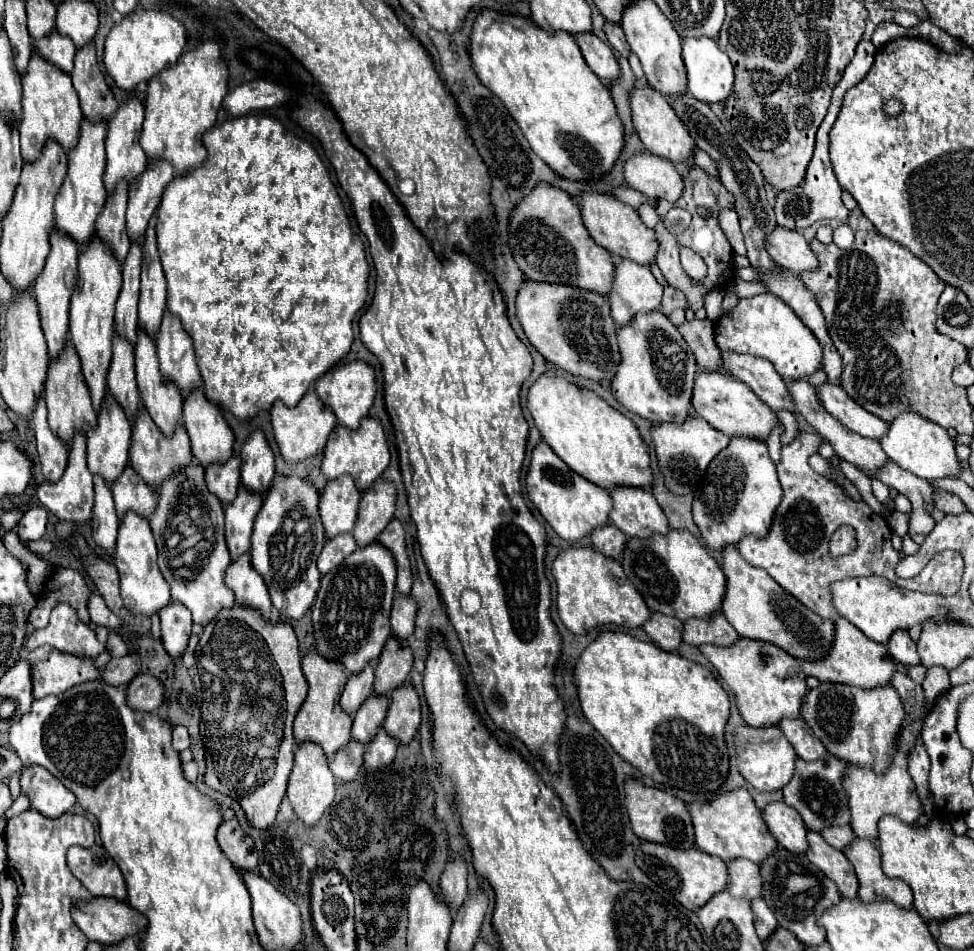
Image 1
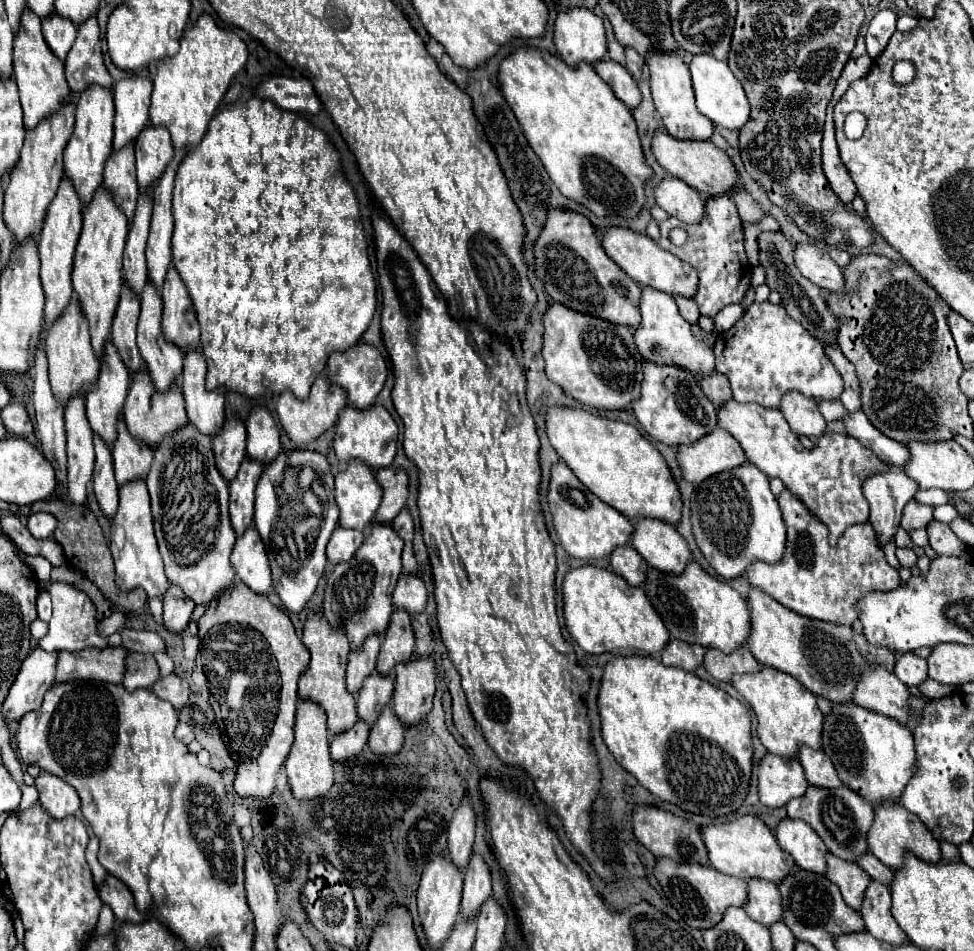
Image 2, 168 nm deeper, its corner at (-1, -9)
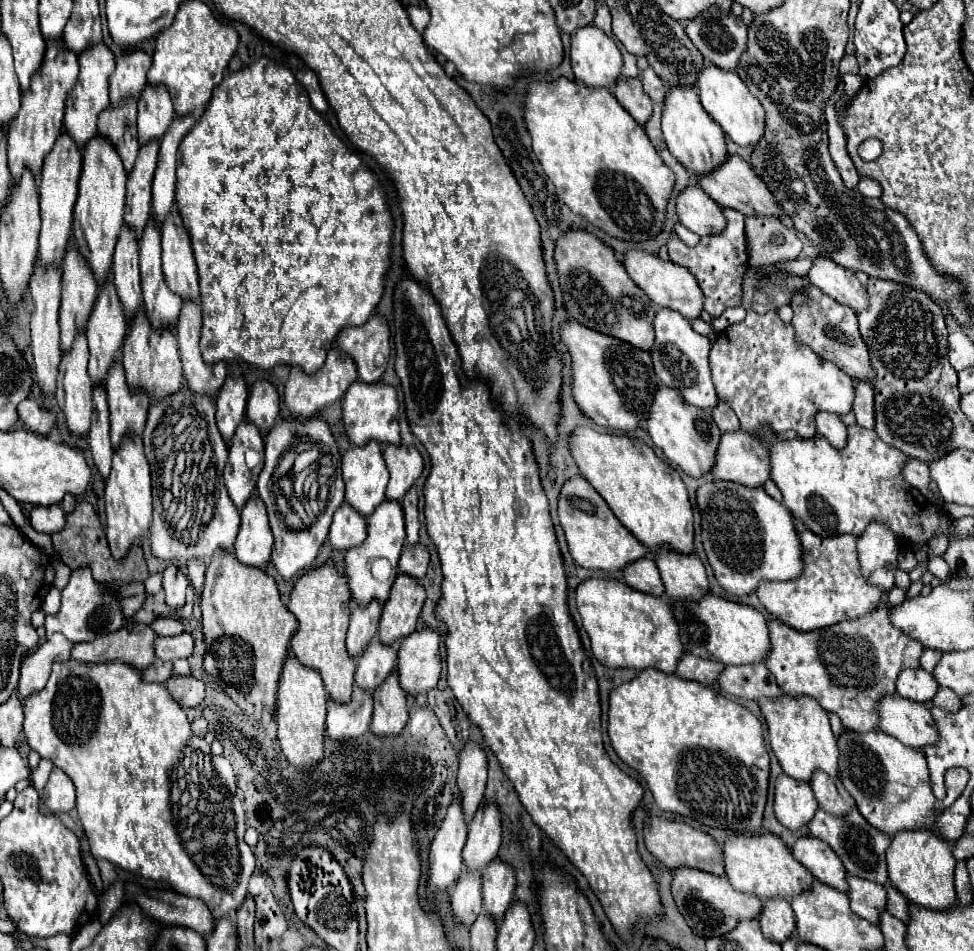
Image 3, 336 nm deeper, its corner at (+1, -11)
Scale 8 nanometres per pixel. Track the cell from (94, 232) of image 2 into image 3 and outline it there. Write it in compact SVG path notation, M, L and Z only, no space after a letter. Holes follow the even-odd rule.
M96 133L88 145L84 145L84 159L82 159L82 173L78 185L78 199L74 209L74 239L78 251L86 257L88 265L96 275L96 283L102 285L110 273L114 245L120 235L120 227L124 223L124 203L126 203L126 173L120 157L116 157L116 149Z

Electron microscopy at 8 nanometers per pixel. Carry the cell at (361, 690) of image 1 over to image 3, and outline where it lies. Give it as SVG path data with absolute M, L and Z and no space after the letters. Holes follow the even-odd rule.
M370 601L366 607L360 605L352 607L346 647L354 659L358 659L358 655L372 641L372 637L376 637L380 613L382 613L382 605L378 605L378 601Z

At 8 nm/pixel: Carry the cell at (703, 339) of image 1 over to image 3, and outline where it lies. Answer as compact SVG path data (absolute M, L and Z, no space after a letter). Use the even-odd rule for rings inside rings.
M720 401L716 405L716 409L712 409L712 417L714 417L714 421L716 421L716 425L720 427L722 433L740 431L740 421L738 421L736 413L732 409L728 409L728 405L724 401Z

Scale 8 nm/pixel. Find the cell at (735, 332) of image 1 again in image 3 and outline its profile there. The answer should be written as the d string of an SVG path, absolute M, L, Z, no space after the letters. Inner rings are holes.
M748 311L742 323L736 323L728 327L724 333L720 333L710 349L710 367L718 397L732 407L732 411L740 419L742 429L748 433L754 433L762 427L768 427L774 433L794 429L800 439L812 439L816 435L816 425L812 417L818 411L832 411L838 415L852 411L854 379L830 361L820 359L812 349L796 345L792 323L784 323L776 311L768 311L766 315Z

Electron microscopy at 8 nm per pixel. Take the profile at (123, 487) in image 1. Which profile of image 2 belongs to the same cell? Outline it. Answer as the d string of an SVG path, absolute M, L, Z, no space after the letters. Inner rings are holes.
M120 419L118 423L118 439L114 443L112 459L114 459L114 473L116 473L118 487L138 479L146 481L152 463L152 449L132 439L124 419Z

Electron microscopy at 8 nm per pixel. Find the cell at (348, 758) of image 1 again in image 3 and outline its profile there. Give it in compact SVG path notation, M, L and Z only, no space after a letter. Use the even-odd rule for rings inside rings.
M354 683L352 699L348 703L328 701L326 729L332 739L350 739L364 735L372 721L372 693Z

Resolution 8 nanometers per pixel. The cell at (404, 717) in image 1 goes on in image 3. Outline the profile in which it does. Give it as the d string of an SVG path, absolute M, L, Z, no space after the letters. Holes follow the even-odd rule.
M424 625L410 633L398 651L398 671L406 693L434 689L440 677L440 631Z

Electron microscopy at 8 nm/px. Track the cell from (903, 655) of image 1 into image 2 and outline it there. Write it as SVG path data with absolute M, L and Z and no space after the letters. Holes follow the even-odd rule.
M906 653L906 655L898 657L894 673L902 683L916 687L918 683L922 683L928 677L928 665L926 665L926 659L918 657L914 653Z

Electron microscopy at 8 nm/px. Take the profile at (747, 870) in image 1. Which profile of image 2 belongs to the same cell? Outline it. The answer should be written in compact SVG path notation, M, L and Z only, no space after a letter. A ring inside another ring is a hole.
M748 879L748 899L742 909L758 923L772 925L782 919L782 903L776 883L764 879Z

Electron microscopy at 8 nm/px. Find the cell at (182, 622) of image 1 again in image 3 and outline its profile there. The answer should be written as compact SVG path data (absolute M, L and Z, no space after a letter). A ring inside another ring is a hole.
M170 563L164 569L164 591L166 591L166 603L168 603L168 607L176 609L176 607L184 605L188 585L190 585L188 577L174 563Z

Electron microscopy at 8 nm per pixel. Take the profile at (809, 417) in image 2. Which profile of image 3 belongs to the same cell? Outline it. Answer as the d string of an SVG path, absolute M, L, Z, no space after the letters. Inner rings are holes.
M818 413L816 415L816 429L818 435L826 437L830 441L830 445L834 445L836 449L842 449L846 445L846 425L842 423L840 415L834 413Z

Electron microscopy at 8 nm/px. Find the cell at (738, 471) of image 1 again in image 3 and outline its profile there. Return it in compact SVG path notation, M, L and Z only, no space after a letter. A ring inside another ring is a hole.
M710 481L698 489L702 543L718 583L738 597L750 595L764 581L788 581L804 571L800 539L792 513L762 487L746 489L730 481Z

